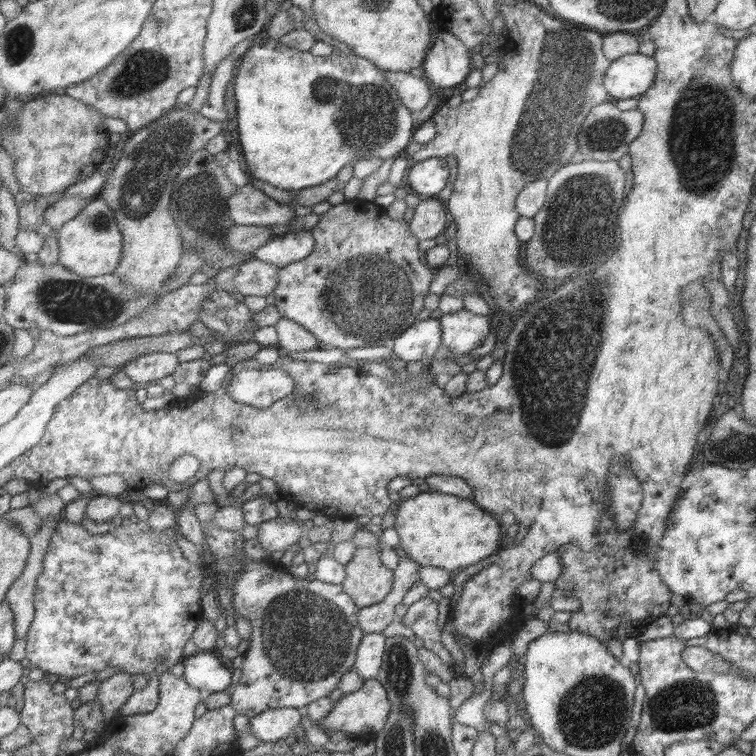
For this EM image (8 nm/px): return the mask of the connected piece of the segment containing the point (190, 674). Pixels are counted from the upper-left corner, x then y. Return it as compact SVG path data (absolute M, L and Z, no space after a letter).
M199 650L186 658L184 665L183 676L188 683L205 694L225 692L234 684L234 670L230 670L212 651Z

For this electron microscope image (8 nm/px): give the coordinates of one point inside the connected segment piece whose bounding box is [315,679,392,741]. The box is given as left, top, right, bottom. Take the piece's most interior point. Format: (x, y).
(365, 713)

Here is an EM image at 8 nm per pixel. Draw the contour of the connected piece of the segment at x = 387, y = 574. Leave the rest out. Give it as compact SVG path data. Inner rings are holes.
M376 547L360 548L347 568L345 588L362 609L382 602L393 590L394 574L380 562Z

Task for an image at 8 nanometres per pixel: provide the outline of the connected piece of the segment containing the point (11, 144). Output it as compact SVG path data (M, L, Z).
M68 94L27 99L26 107L16 113L16 129L3 137L3 148L16 162L14 171L21 190L48 196L88 180L112 148L104 117L95 106Z

